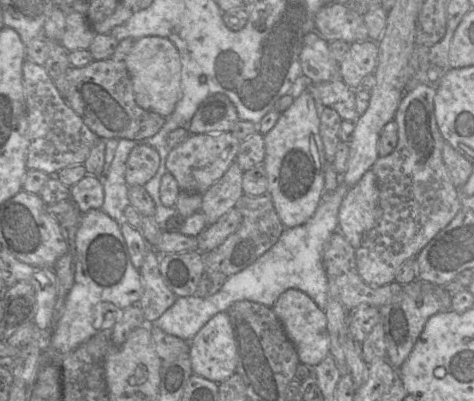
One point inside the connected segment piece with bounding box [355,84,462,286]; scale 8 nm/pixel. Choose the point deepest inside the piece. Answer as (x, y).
(417, 199)

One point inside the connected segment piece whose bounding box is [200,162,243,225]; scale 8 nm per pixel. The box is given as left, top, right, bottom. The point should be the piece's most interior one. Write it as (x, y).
(219, 198)

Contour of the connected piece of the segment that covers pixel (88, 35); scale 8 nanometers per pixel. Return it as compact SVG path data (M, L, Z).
M72 10L65 16L66 25L60 43L68 52L88 49L95 36L86 14Z

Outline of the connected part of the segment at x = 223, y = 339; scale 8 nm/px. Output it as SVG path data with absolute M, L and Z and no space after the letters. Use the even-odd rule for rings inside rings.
M227 312L214 315L189 343L194 374L220 384L236 372L237 347Z

